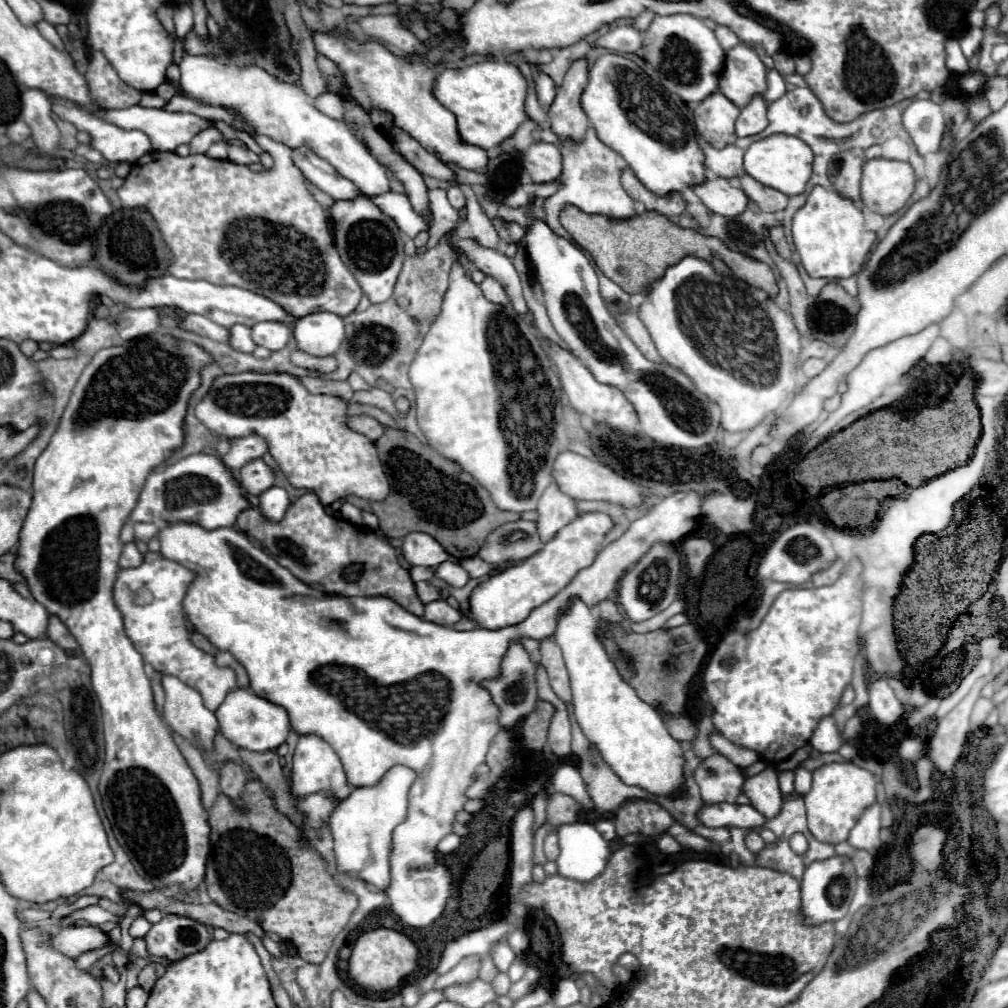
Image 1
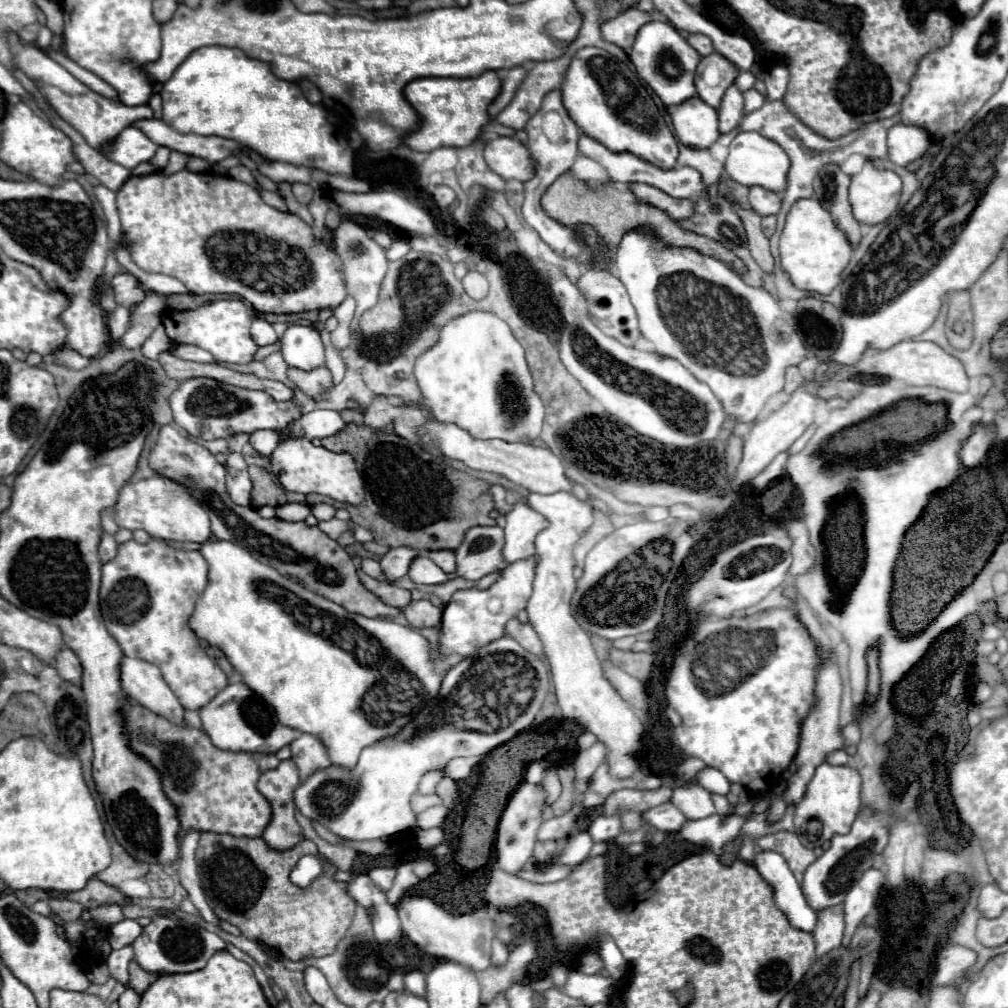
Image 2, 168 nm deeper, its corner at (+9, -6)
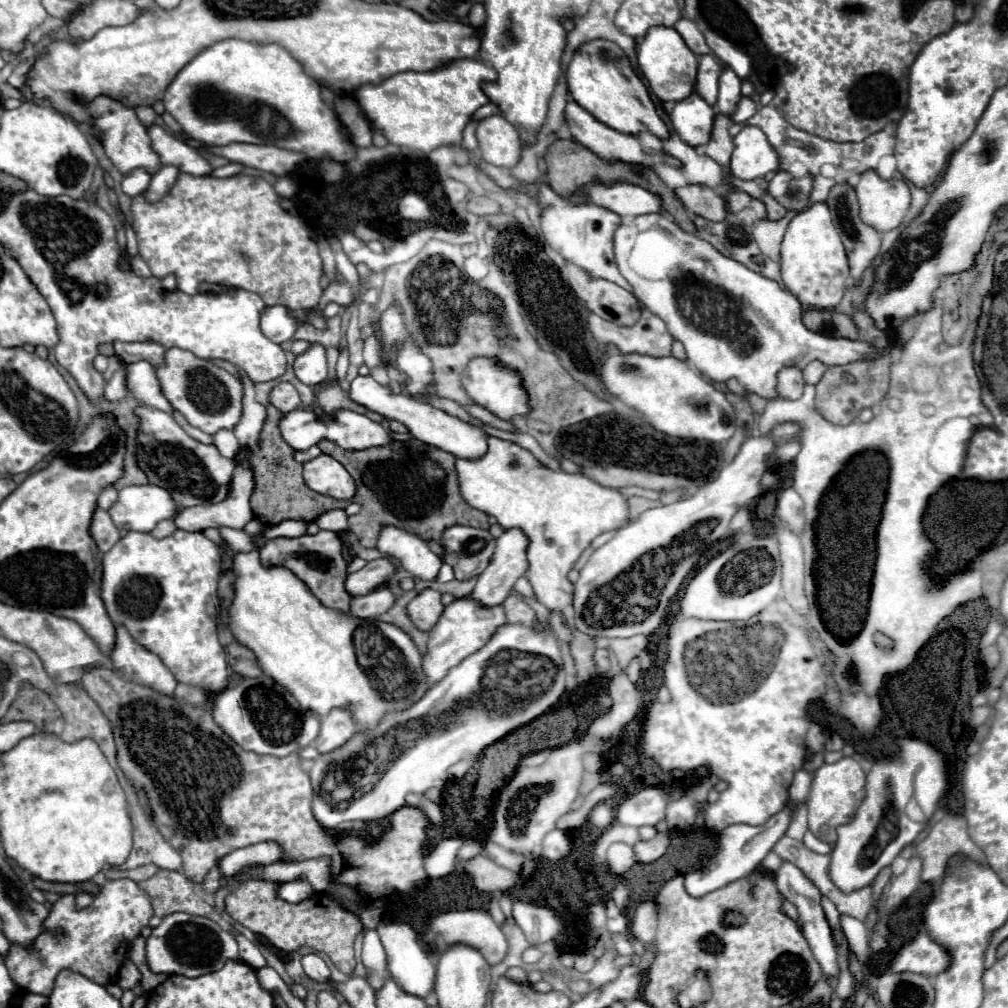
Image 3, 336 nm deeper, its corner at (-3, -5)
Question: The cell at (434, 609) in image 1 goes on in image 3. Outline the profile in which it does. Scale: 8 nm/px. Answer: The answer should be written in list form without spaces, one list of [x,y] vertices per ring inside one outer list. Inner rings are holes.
[[[431,588],[419,592],[407,606],[407,614],[419,630],[431,630],[433,624],[437,624],[437,620],[441,618],[443,610],[445,606],[441,602],[441,594]]]

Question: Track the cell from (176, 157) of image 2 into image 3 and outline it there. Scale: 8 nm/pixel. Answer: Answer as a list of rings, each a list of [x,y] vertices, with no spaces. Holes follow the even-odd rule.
[[[161,166],[161,170],[153,176],[153,180],[151,180],[149,188],[147,188],[147,198],[151,202],[163,198],[173,188],[179,174],[181,174],[181,170],[177,166]]]

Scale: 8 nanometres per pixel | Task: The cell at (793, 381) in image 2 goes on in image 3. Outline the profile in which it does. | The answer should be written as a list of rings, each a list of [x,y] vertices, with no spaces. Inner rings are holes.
[[[791,366],[791,368],[783,368],[779,372],[779,384],[777,384],[779,398],[795,400],[803,394],[803,388],[805,388],[805,380],[803,380],[803,372],[799,368]]]

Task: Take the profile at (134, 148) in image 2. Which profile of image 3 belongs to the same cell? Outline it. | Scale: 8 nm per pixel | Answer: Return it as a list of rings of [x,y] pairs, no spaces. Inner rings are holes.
[[[151,124],[147,132],[153,144],[153,152],[161,156],[161,164],[179,166],[181,172],[187,172],[193,176],[207,176],[213,172],[211,162],[199,150],[191,148],[183,140],[177,140],[171,132],[163,130],[157,124]]]

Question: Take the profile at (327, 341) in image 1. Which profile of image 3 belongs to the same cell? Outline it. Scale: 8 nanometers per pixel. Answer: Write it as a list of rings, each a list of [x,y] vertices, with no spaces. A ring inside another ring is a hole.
[[[311,344],[303,354],[299,354],[293,362],[295,374],[301,382],[315,386],[327,378],[327,348],[321,344]]]

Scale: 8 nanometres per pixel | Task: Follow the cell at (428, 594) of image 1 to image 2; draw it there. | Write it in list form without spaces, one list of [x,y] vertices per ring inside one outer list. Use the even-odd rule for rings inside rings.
[[[359,571],[359,577],[361,577],[361,581],[365,583],[365,587],[367,587],[373,595],[377,595],[383,603],[393,605],[393,607],[399,607],[399,609],[403,609],[405,605],[409,605],[411,595],[409,595],[407,589],[399,589],[399,587],[387,583],[387,581],[373,579],[373,577],[369,577],[369,575],[365,575],[365,573],[361,573],[361,571]]]

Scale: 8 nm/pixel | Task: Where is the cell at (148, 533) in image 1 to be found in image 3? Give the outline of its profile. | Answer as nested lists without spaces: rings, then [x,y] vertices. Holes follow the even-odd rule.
[[[163,520],[161,524],[155,526],[155,530],[151,532],[151,536],[153,536],[153,538],[165,538],[165,536],[169,536],[175,528],[177,528],[177,526],[175,526],[171,520]]]

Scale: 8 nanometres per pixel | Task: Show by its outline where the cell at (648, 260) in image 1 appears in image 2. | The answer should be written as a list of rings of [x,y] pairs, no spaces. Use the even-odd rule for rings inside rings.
[[[565,171],[563,175],[559,175],[555,179],[553,185],[549,185],[549,189],[541,197],[541,207],[553,219],[557,219],[565,225],[583,225],[583,223],[593,225],[597,229],[597,233],[601,233],[601,237],[605,237],[605,241],[609,241],[609,245],[613,245],[613,249],[617,247],[617,241],[621,241],[621,233],[625,233],[625,229],[635,229],[637,225],[645,225],[645,227],[653,229],[653,233],[657,233],[667,245],[693,247],[705,255],[711,255],[711,257],[717,257],[725,263],[731,263],[735,269],[745,269],[743,263],[729,249],[725,249],[719,241],[713,241],[709,237],[681,229],[679,223],[673,221],[665,211],[637,201],[637,197],[629,189],[617,191],[613,185],[605,185],[603,189],[591,189],[585,181],[575,179],[571,175],[571,171]]]

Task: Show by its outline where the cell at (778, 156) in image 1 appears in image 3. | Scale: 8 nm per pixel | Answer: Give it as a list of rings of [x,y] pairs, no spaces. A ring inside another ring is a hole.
[[[745,126],[735,138],[735,150],[731,156],[731,172],[741,180],[767,178],[779,170],[781,158],[773,152],[765,132],[757,126]]]

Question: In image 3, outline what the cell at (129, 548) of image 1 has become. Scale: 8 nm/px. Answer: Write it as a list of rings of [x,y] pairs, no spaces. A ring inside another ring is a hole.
[[[97,508],[95,516],[93,516],[91,534],[93,534],[97,546],[99,546],[99,550],[103,554],[109,552],[109,548],[113,548],[113,544],[117,544],[117,540],[121,540],[121,532],[113,524],[111,516],[105,510],[101,510],[101,508]]]

